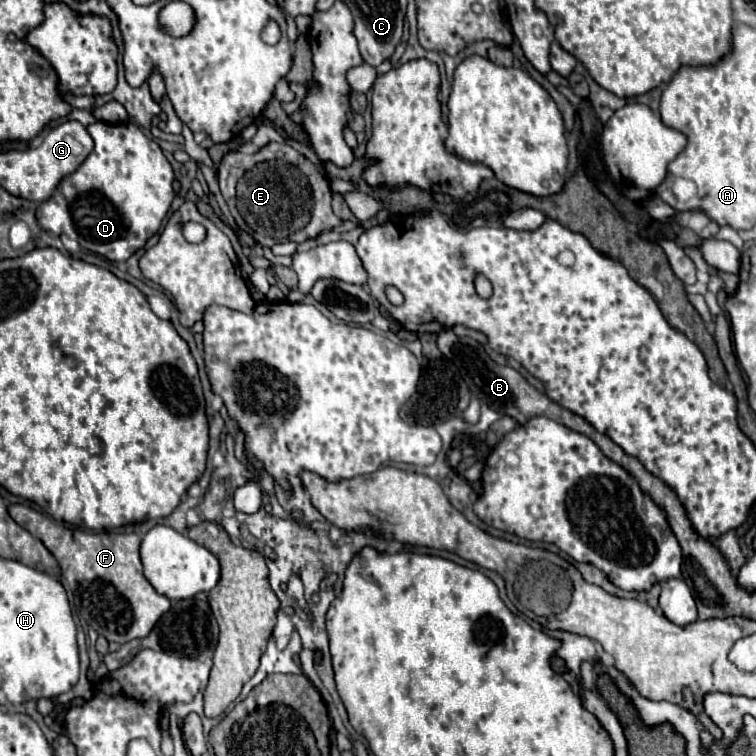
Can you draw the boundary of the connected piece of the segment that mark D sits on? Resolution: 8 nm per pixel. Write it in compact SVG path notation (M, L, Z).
M94 122L86 126L88 134L94 140L94 150L88 154L84 164L70 176L66 176L54 196L40 204L36 218L44 230L54 234L66 234L80 242L84 250L106 256L108 260L128 260L136 250L140 250L150 236L154 236L174 200L174 172L170 162L162 154L160 146L150 140L136 124L108 124Z

